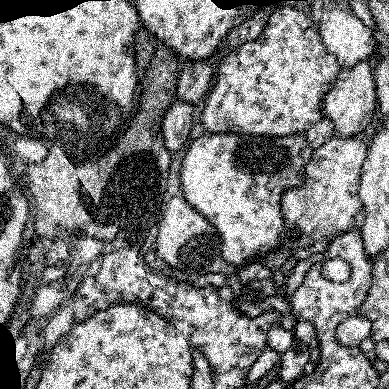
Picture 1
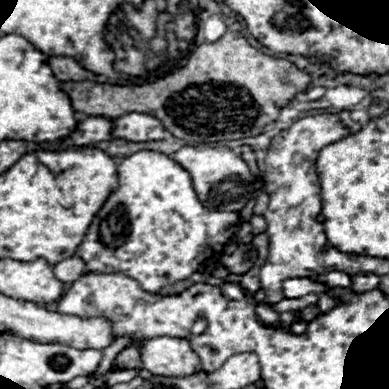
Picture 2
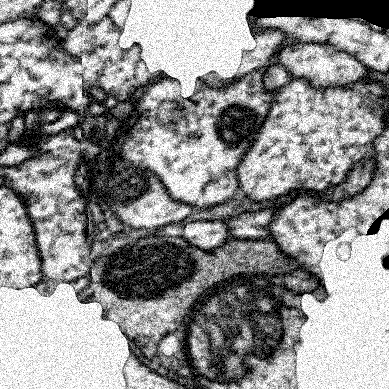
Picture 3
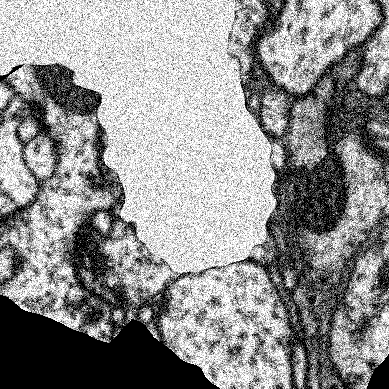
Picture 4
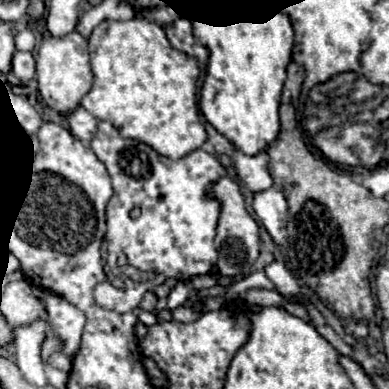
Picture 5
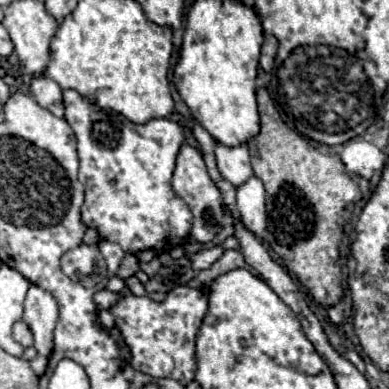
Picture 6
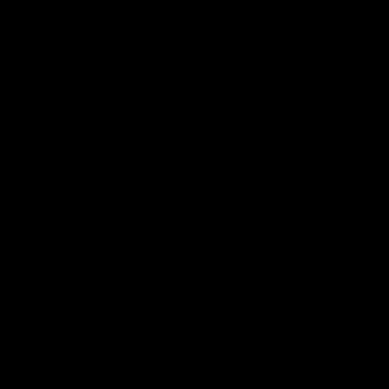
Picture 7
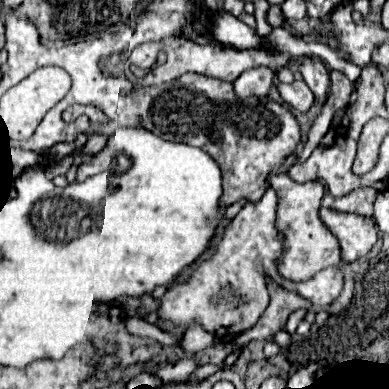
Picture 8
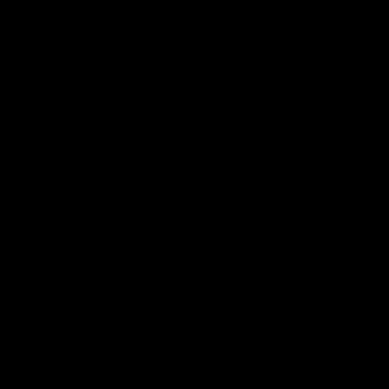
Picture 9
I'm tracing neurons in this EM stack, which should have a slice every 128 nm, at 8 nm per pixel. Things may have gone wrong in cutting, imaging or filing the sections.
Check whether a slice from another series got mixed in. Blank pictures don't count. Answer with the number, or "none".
8

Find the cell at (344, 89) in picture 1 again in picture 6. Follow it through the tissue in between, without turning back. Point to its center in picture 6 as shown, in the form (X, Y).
(31, 27)

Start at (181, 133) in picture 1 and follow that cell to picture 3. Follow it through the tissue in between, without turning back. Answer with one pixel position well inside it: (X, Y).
(206, 236)

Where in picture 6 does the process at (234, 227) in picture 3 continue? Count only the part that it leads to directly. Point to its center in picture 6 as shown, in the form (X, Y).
(233, 163)

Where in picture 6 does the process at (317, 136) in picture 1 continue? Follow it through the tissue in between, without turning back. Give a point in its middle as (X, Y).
(47, 93)

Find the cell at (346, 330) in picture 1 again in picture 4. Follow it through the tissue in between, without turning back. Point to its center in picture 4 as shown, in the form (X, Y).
(7, 175)

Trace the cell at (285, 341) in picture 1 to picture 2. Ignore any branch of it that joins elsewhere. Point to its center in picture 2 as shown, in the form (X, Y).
(294, 287)

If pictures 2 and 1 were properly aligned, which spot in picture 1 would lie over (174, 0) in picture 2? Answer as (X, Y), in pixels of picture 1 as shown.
(20, 110)

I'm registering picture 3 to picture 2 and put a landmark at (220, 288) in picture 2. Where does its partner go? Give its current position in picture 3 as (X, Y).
(117, 94)

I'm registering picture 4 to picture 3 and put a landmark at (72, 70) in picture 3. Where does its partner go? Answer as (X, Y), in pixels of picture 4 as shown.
(51, 209)

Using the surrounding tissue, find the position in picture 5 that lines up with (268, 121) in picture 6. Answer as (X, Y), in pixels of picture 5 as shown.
(296, 151)

